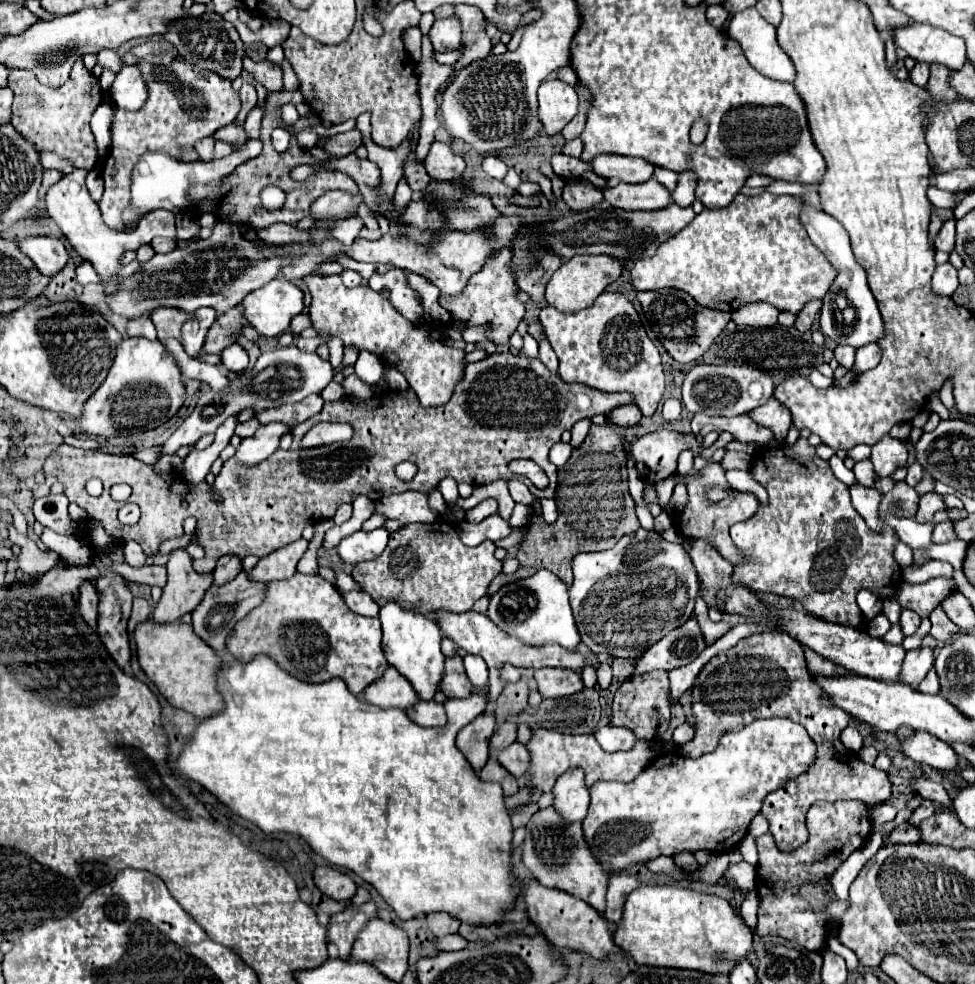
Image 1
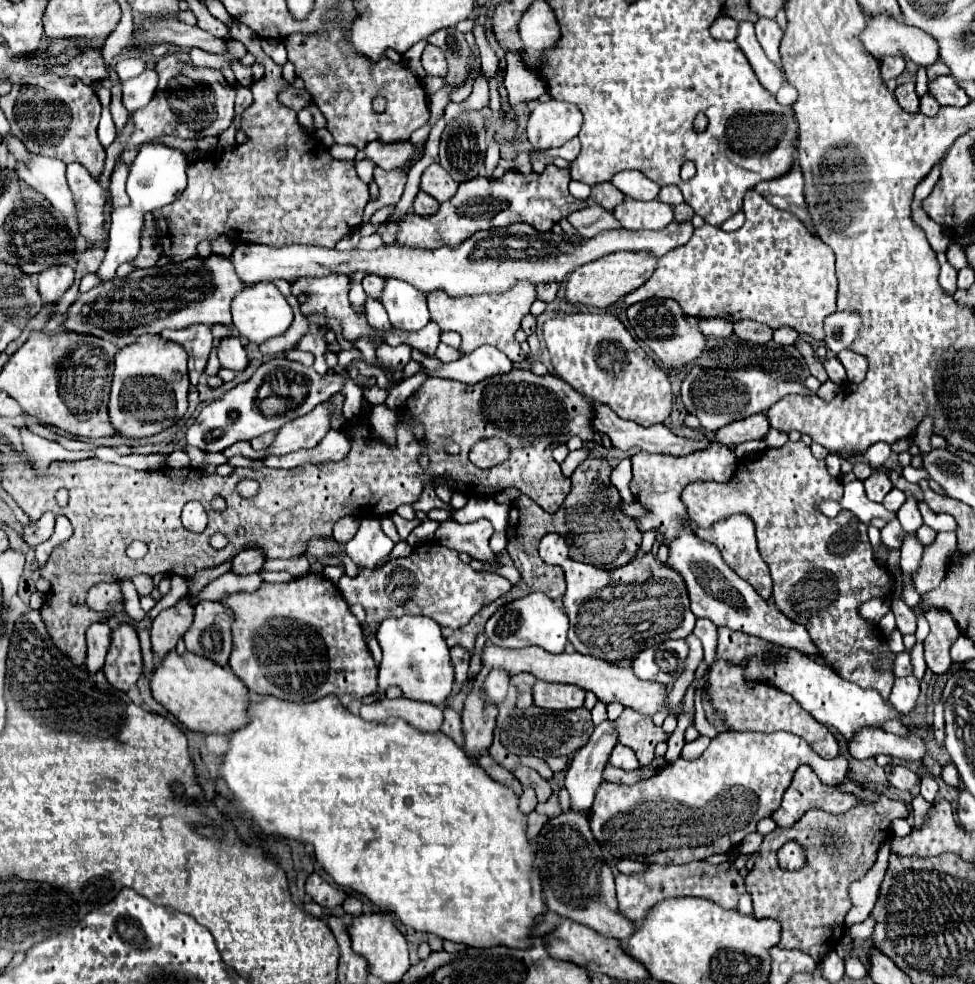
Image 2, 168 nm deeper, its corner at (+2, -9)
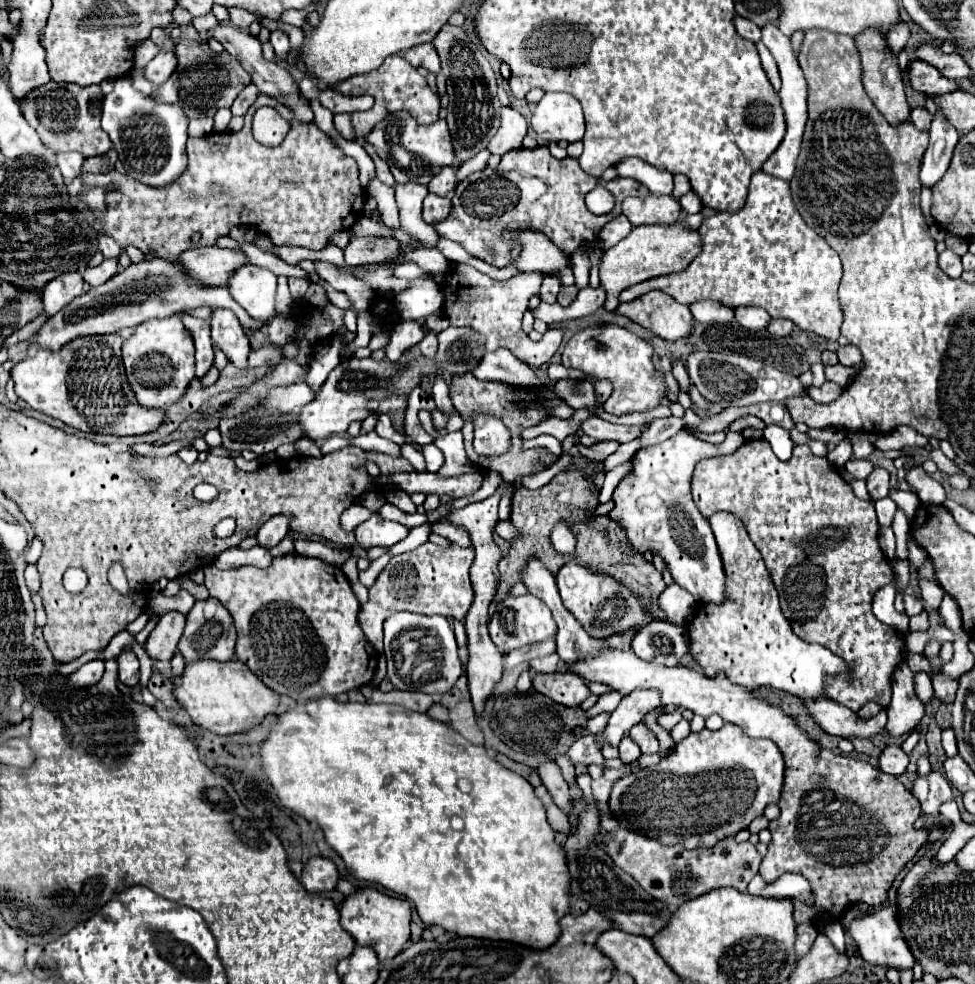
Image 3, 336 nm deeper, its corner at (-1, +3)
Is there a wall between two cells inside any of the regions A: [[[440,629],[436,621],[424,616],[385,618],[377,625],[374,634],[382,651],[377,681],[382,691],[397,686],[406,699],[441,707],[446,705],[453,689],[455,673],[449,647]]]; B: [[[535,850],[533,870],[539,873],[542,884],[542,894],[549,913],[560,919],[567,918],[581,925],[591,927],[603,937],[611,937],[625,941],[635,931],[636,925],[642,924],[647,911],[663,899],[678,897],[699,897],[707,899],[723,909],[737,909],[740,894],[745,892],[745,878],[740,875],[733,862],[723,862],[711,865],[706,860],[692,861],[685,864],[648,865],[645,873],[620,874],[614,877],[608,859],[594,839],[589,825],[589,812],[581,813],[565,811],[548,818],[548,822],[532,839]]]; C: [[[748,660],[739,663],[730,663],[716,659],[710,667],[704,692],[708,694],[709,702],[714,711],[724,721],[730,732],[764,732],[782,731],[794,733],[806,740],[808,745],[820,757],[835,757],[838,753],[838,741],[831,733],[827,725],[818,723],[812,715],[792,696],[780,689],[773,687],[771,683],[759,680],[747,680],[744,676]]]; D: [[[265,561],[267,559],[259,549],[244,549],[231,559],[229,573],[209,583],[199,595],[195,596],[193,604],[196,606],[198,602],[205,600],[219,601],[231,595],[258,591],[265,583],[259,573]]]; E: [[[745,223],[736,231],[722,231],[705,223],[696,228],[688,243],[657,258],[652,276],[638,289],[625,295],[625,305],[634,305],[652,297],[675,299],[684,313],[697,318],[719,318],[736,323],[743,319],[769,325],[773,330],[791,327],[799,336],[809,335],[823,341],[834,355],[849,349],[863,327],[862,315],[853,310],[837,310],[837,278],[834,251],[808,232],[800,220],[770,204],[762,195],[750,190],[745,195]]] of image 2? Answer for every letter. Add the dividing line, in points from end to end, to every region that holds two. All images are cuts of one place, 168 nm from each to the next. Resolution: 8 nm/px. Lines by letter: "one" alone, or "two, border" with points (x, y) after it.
A: one
B: two, border (615, 878), (614, 890), (618, 911), (635, 925)
C: one
D: two, border (229, 572), (240, 575), (258, 572)
E: two, border (837, 310), (833, 311), (822, 322), (823, 340)

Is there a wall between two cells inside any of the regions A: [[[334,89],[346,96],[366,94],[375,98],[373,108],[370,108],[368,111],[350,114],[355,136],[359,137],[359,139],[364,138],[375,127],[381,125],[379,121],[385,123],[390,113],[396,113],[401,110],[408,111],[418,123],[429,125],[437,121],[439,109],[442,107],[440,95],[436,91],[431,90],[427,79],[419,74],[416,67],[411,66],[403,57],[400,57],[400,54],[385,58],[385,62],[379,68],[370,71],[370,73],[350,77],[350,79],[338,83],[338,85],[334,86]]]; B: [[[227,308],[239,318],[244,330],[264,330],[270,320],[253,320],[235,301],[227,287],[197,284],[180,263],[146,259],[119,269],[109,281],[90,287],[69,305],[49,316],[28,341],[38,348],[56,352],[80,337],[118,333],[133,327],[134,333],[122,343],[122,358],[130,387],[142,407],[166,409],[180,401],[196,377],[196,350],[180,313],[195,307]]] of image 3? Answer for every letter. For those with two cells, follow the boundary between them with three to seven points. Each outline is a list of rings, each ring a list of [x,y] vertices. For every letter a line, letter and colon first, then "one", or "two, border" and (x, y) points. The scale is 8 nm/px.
A: one
B: two, border (179, 314), (173, 313), (169, 316), (149, 318), (135, 328)

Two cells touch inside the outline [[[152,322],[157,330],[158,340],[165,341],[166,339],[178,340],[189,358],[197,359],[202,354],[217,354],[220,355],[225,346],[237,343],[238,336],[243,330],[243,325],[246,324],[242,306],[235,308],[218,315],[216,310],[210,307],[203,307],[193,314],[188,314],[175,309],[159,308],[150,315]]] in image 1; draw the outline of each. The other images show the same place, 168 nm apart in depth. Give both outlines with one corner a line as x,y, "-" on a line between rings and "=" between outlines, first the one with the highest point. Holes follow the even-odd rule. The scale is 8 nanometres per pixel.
241,305
218,315
211,329
208,329
202,354
220,355
225,346
237,343
244,324
246,321
=
203,307
193,314
175,309
159,308
150,315
157,330
158,340
178,340
189,358
202,356
208,329
211,329
218,313
210,307

